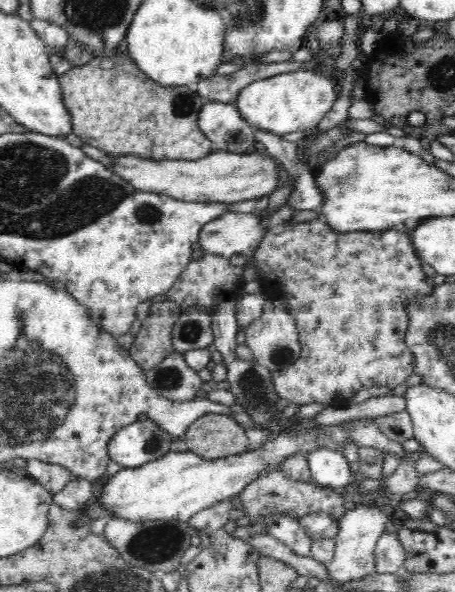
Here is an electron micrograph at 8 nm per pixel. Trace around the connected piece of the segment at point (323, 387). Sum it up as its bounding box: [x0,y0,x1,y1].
[254,217,437,407]

